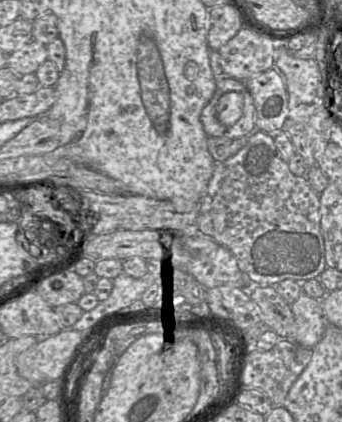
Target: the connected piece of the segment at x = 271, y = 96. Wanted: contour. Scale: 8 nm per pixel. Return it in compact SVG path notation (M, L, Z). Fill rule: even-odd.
M271 68L243 82L255 107L256 129L275 134L289 113L289 96L280 72Z

